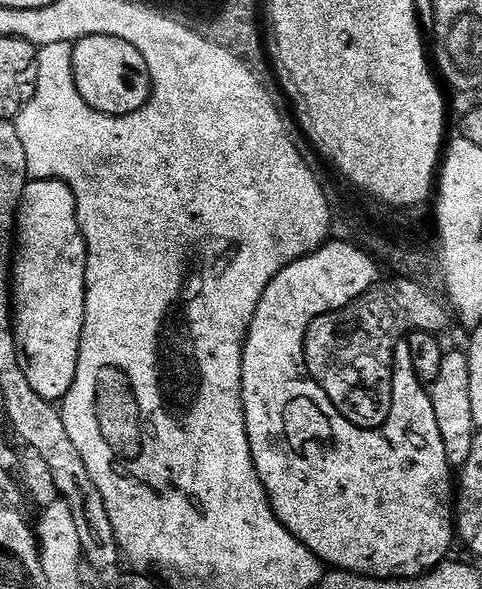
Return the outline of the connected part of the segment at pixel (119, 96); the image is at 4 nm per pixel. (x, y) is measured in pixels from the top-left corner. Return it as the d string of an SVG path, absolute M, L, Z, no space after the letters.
M89 36L74 44L72 70L76 78L76 90L104 116L127 116L140 110L150 101L150 64L136 46L124 42L119 36Z

